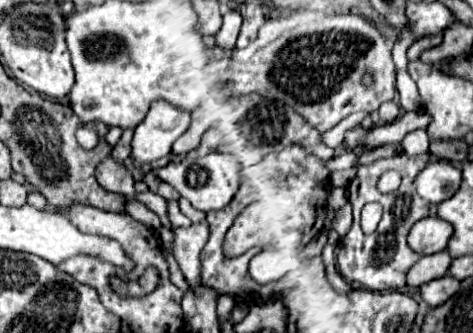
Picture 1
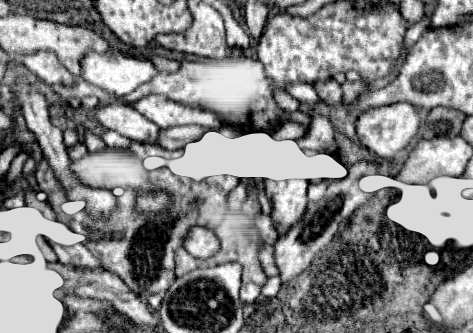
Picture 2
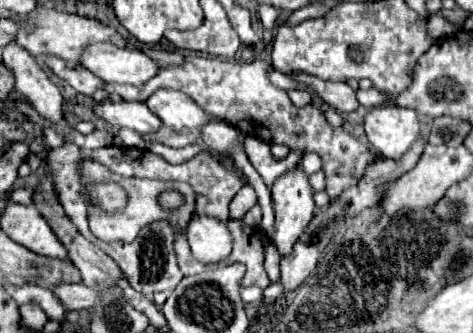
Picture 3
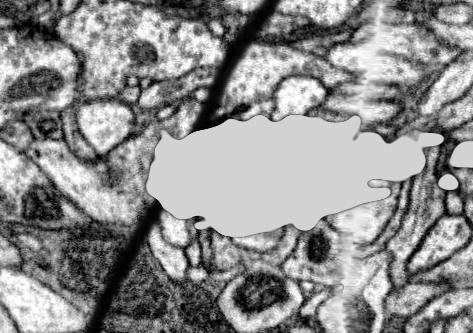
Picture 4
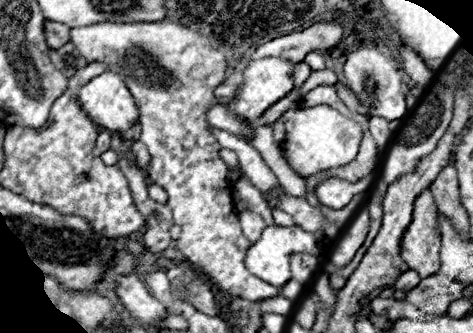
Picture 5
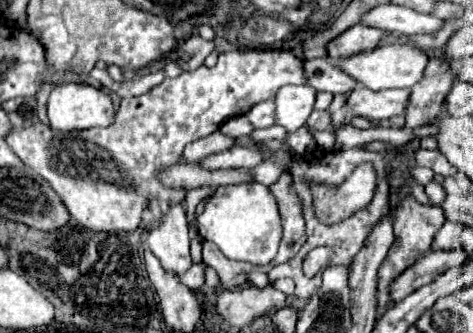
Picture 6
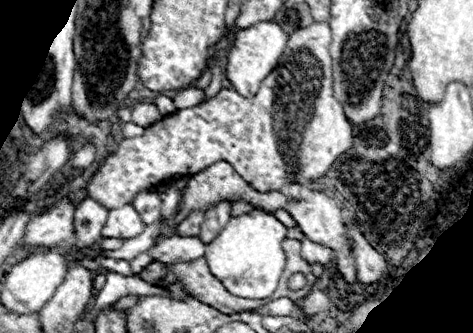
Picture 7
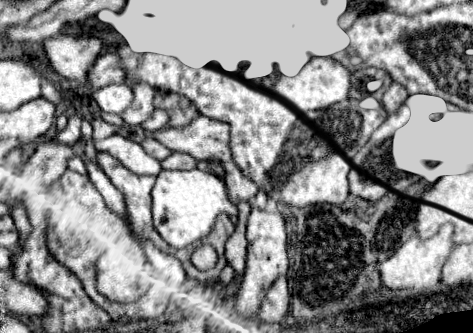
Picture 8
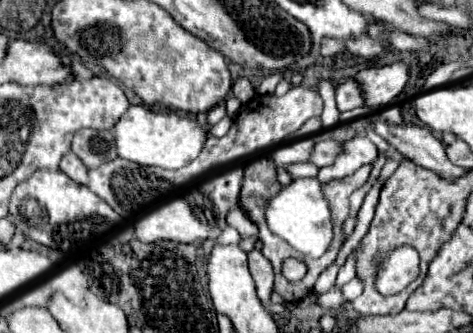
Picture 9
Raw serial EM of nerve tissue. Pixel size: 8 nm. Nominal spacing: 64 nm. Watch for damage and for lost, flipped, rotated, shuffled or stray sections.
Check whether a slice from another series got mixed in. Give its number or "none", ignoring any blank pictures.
1

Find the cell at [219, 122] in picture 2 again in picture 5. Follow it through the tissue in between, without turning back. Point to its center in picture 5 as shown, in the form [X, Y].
[268, 259]

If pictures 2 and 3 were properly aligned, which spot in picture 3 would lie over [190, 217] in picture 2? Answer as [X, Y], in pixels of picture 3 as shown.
[198, 216]

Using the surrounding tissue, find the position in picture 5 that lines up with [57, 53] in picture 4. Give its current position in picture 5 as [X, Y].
[24, 118]

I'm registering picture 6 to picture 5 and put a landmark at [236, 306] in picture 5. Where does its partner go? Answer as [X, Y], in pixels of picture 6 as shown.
[303, 49]

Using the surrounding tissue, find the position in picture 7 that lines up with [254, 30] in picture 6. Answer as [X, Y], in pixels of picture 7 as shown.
[90, 146]

